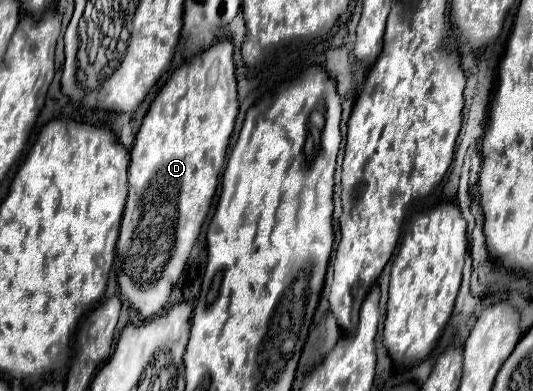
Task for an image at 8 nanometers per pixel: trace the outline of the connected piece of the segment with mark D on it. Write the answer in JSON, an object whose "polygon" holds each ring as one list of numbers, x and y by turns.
{"polygon":[[220,39,212,49,200,53,200,57,188,59,178,67,166,85,160,89,156,99,146,113,142,127,136,135,134,147,130,151,130,193,124,209,124,219,118,237,118,287,120,295,142,315,158,315,178,283,180,275,186,269,190,251,200,235,202,223,210,211,222,167,226,163,226,151,230,135,234,131,238,115,238,97,236,97,236,75,232,59,230,39]]}

